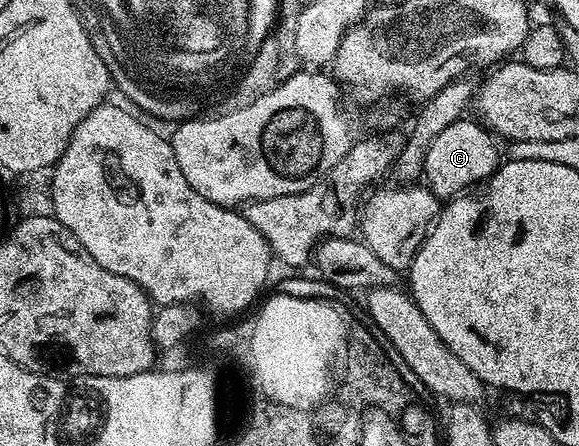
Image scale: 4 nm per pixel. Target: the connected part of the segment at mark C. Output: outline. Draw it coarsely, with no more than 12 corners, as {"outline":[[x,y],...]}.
{"outline":[[463,119],[428,147],[424,184],[453,199],[500,164],[489,129]]}

